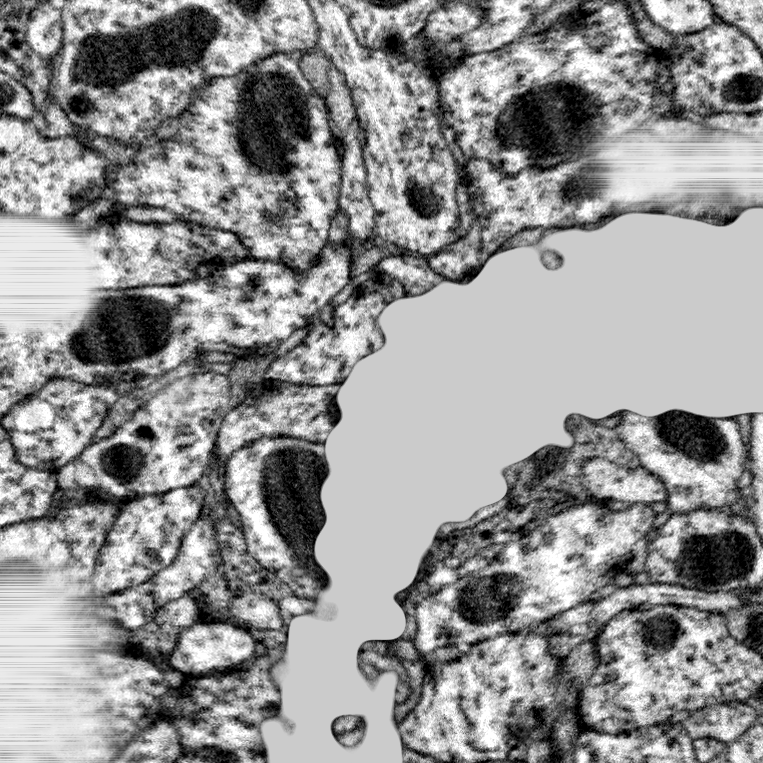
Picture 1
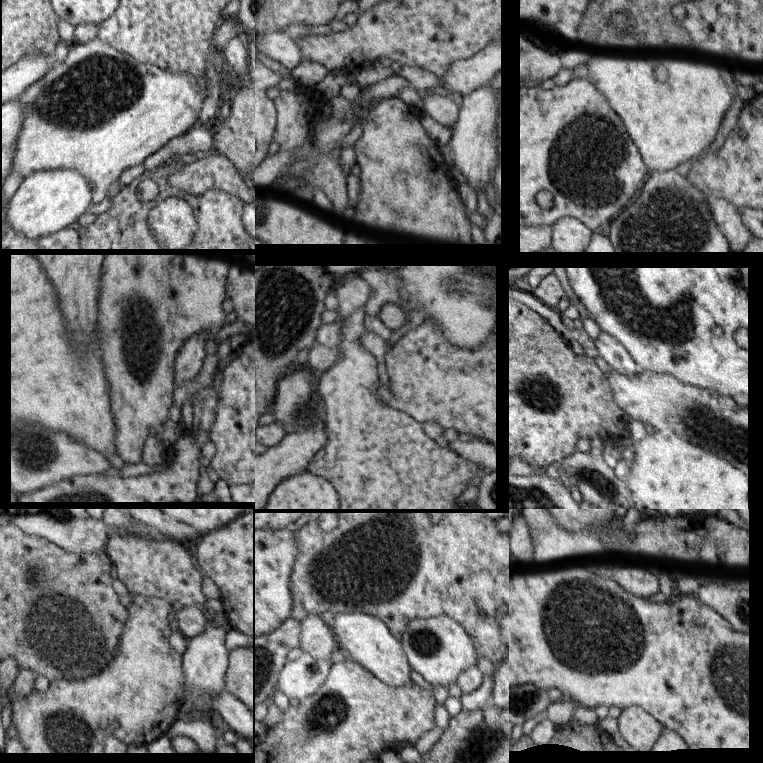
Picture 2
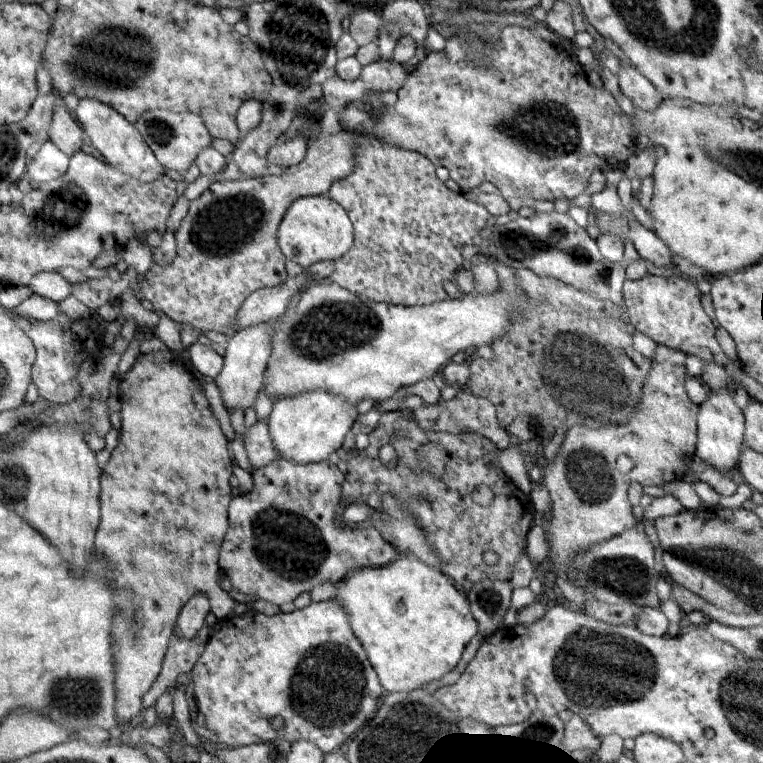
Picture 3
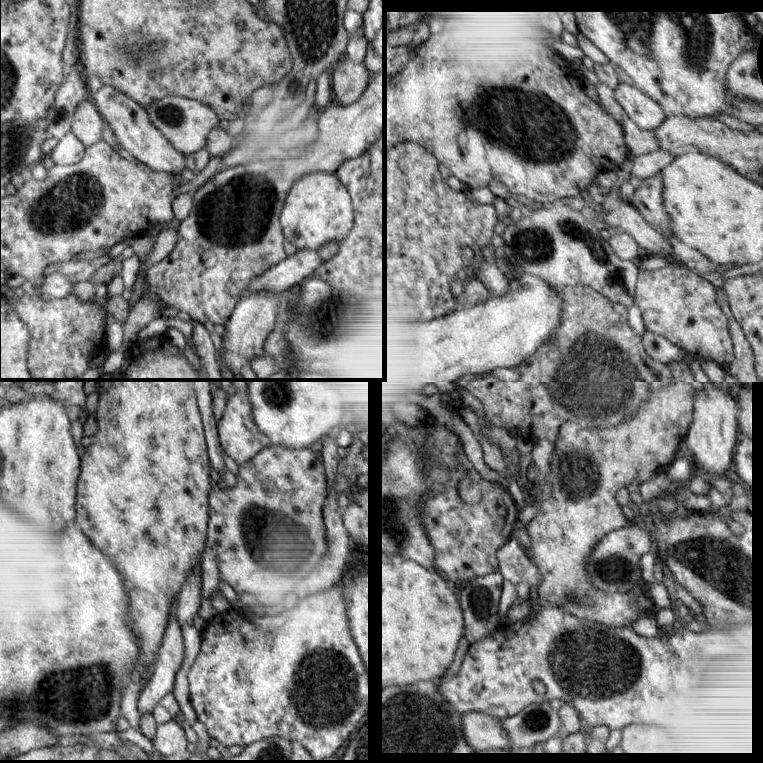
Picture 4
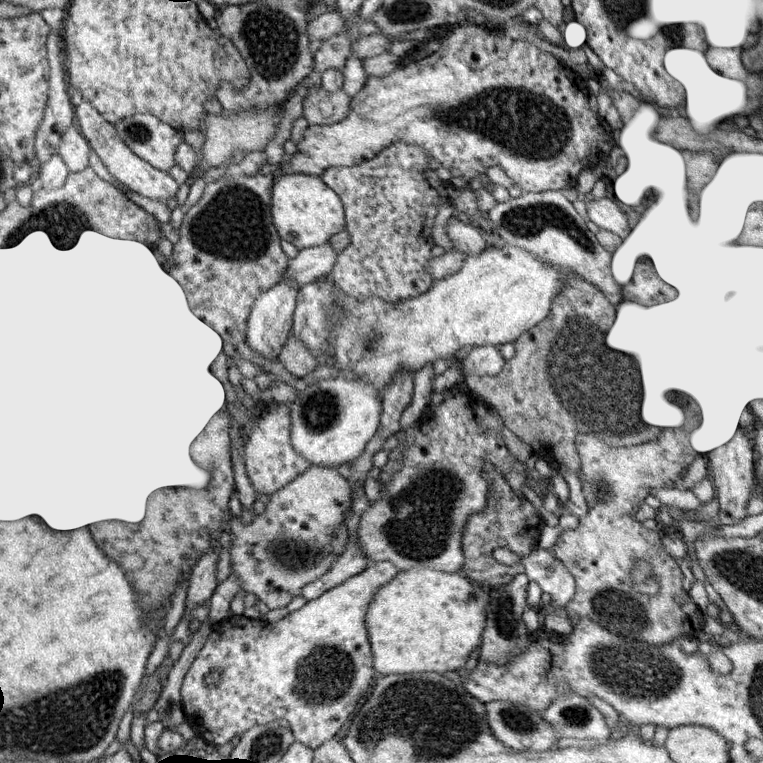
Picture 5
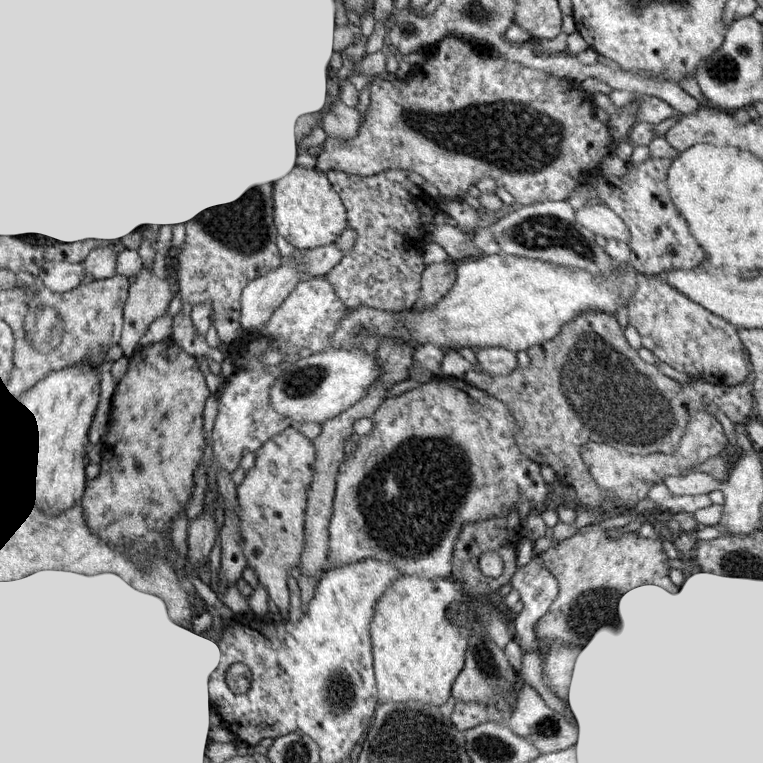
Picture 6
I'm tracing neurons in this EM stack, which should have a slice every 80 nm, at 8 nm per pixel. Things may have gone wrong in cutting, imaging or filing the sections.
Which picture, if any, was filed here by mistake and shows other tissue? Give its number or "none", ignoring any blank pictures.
1

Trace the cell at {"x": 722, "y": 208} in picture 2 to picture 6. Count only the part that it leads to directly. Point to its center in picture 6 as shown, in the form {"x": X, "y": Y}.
{"x": 494, "y": 748}

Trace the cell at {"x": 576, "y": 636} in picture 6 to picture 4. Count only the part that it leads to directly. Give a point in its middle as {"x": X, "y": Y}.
{"x": 588, "y": 469}

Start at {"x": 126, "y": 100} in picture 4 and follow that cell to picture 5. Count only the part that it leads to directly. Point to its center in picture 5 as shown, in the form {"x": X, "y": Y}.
{"x": 141, "y": 178}

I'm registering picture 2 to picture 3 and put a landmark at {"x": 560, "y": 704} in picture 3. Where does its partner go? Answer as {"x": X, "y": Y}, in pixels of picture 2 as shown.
{"x": 551, "y": 668}

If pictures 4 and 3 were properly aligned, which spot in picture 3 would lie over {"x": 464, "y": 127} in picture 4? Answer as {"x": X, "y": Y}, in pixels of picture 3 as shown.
{"x": 466, "y": 136}

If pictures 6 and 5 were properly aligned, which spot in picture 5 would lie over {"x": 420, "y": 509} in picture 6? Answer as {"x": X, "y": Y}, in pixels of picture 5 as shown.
{"x": 433, "y": 518}

